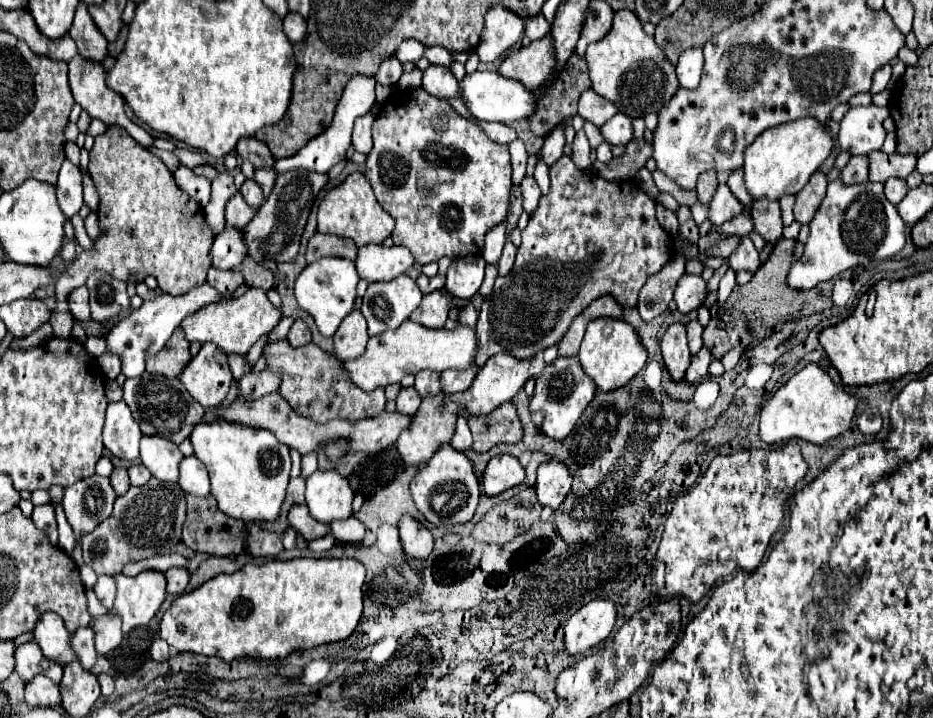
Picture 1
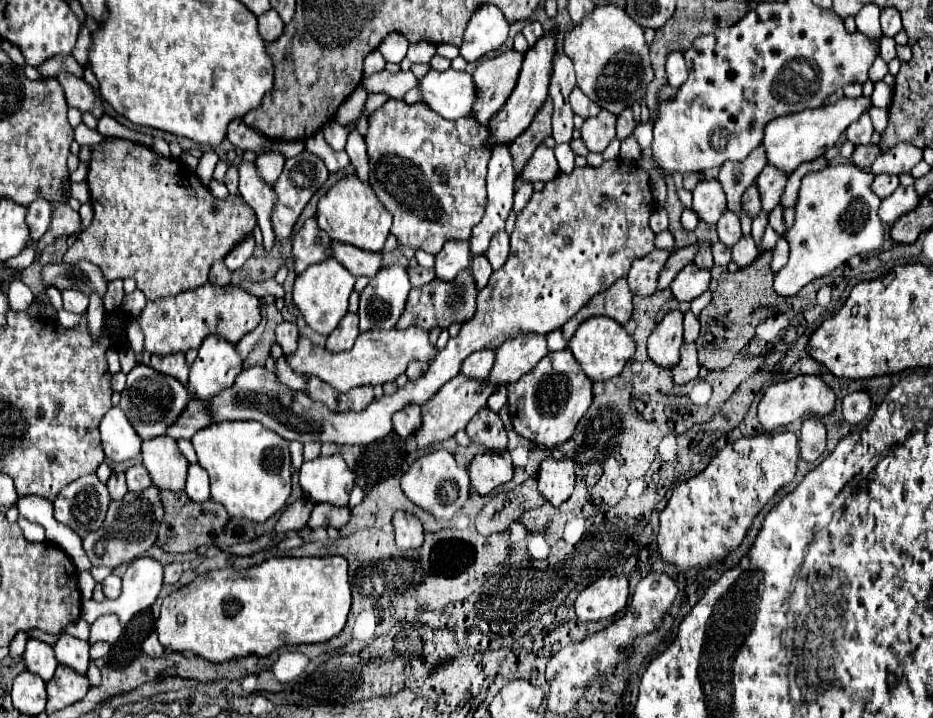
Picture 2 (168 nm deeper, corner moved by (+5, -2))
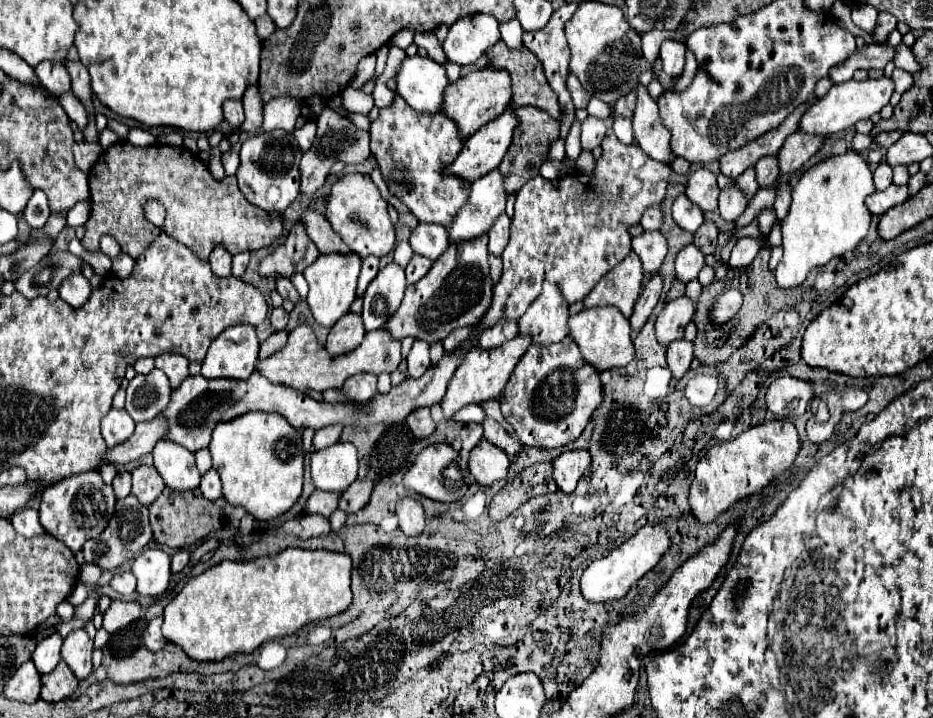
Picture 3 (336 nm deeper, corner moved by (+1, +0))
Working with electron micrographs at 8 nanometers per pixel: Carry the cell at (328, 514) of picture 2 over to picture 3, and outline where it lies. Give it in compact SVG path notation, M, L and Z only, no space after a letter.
M356 480L338 500L338 510L346 512L346 514L354 514L360 508L364 508L370 500L370 492L372 492L372 480Z

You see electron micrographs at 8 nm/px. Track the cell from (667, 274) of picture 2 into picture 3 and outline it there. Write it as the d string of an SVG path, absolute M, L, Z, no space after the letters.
M656 272L656 274L648 280L648 284L644 286L644 292L642 292L642 296L636 300L634 312L632 312L632 316L630 316L630 324L632 324L634 330L640 330L640 328L644 326L644 322L648 320L648 316L652 314L652 310L654 310L658 298L660 298L662 284L664 284L664 282L662 282L662 274Z

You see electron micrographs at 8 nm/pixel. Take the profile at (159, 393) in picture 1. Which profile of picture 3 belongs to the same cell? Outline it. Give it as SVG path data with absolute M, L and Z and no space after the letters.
M154 368L150 374L136 374L126 388L126 412L134 422L154 420L170 404L172 388L166 374Z

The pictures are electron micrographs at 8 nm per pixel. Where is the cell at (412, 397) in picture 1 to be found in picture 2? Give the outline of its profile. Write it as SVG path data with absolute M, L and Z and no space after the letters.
M408 406L406 410L394 414L394 432L398 432L400 438L406 440L418 430L418 426L422 426L422 414L418 406Z

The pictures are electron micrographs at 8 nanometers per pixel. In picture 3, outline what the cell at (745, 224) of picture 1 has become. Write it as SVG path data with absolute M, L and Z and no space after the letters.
M764 156L754 166L756 170L756 182L760 188L770 188L778 180L778 162L776 156Z

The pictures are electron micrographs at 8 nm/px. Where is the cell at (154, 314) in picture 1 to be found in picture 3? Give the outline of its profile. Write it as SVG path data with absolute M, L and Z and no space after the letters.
M280 276L278 278L278 282L276 282L276 290L278 290L278 294L282 296L282 298L286 298L286 300L292 300L292 302L298 302L298 292L296 292L296 288L292 286L292 282L286 278L286 276Z

